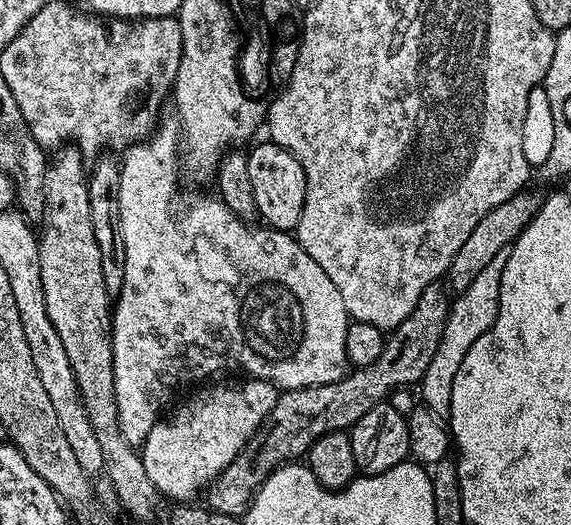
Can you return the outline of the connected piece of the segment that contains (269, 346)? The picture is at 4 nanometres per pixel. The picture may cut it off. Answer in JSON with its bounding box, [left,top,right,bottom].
[110,116,351,448]

